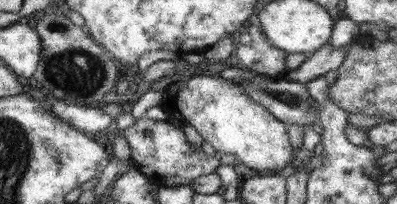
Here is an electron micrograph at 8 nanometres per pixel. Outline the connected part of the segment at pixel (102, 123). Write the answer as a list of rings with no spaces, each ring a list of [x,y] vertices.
[[[55,101],[52,111],[59,119],[66,120],[79,131],[88,131],[88,134],[112,132],[115,120],[105,110],[93,105],[79,103],[65,103]]]

